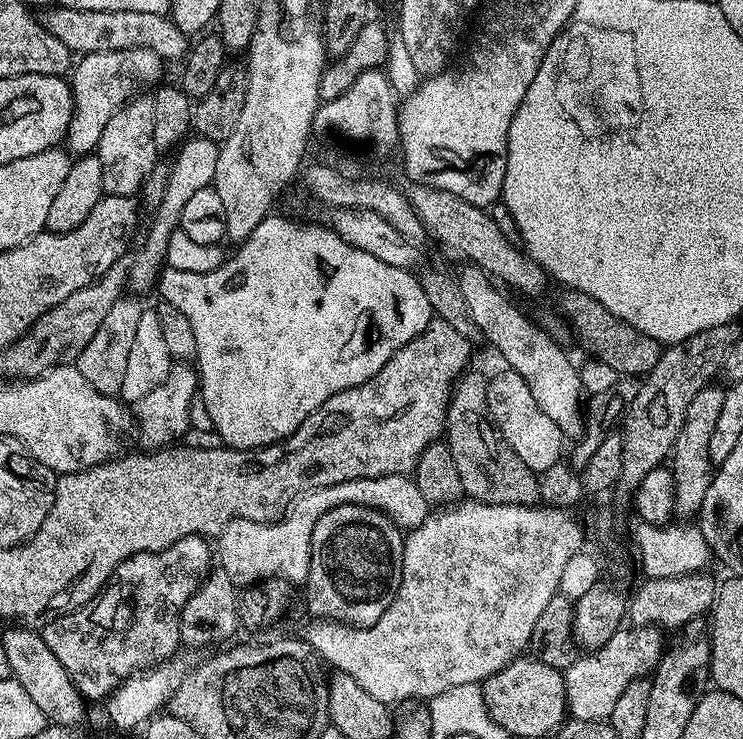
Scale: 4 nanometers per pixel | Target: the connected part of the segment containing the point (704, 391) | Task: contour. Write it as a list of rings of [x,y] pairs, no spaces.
[[[707,386],[698,391],[686,409],[682,428],[670,453],[670,467],[674,478],[675,515],[680,518],[692,518],[699,509],[703,509],[706,490],[714,475],[714,465],[710,458],[710,434],[714,434],[714,426],[718,423],[718,413],[722,410],[725,389]]]

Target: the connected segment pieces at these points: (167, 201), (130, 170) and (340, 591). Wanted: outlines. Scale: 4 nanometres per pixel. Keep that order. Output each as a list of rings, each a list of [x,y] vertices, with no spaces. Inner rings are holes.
[[[196,134],[184,141],[178,149],[176,162],[170,166],[168,173],[168,185],[162,202],[155,209],[156,217],[152,220],[152,226],[148,230],[148,237],[140,248],[140,253],[135,253],[132,261],[131,287],[149,288],[155,285],[162,269],[165,267],[166,246],[170,246],[170,234],[178,231],[182,218],[182,206],[194,194],[194,190],[202,190],[209,187],[215,181],[218,170],[218,154],[220,144],[215,140],[207,140],[205,136]]]
[[[140,94],[128,101],[106,122],[96,143],[95,156],[102,162],[102,186],[109,196],[135,197],[146,178],[158,167],[158,149],[154,142],[154,99]]]
[[[343,504],[318,518],[310,546],[308,608],[313,617],[368,628],[394,602],[402,582],[405,533],[384,512],[361,504]]]

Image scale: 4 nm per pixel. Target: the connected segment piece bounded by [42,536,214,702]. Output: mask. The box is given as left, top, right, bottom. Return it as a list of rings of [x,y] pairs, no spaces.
[[[187,536],[161,552],[126,558],[91,602],[44,625],[46,646],[54,650],[85,701],[103,701],[128,677],[177,655],[182,606],[214,564],[214,548],[208,544],[203,536]]]

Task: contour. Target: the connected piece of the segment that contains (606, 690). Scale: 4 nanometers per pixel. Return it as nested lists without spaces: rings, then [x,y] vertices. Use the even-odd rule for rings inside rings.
[[[624,626],[604,646],[579,655],[564,670],[564,692],[567,694],[569,715],[584,721],[609,719],[626,686],[632,680],[647,677],[660,663],[664,653],[662,634],[659,627]]]

